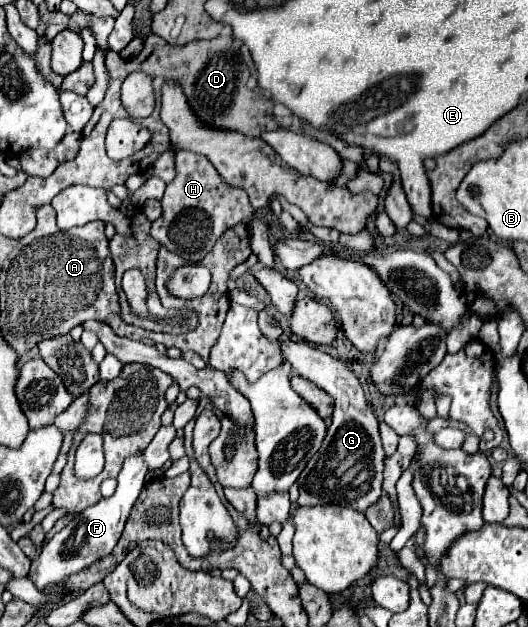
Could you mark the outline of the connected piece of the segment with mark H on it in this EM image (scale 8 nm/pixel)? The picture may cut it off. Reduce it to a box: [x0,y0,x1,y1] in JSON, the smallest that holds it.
[151,152,251,260]

